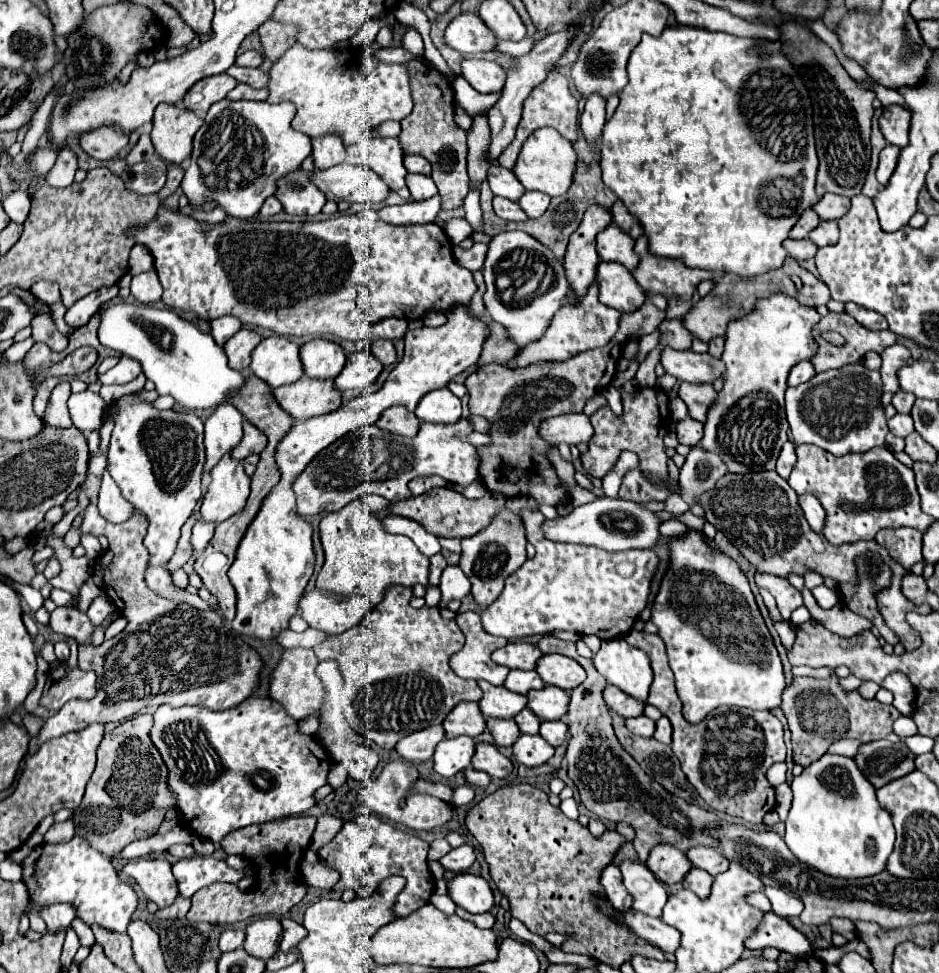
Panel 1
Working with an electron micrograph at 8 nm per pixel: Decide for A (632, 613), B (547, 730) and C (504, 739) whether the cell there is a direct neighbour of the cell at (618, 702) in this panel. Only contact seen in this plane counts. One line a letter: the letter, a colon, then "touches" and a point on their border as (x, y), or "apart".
A: apart
B: apart
C: apart

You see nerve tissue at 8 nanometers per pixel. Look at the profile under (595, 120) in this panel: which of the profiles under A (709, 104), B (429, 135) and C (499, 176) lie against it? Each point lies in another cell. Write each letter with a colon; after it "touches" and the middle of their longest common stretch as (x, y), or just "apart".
A: touches (602, 130)
B: apart
C: apart

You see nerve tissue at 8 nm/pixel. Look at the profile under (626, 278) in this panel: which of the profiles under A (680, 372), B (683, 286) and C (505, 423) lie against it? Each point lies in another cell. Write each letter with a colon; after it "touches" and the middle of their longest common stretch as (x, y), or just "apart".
A: apart
B: touches (639, 284)
C: touches (635, 309)

